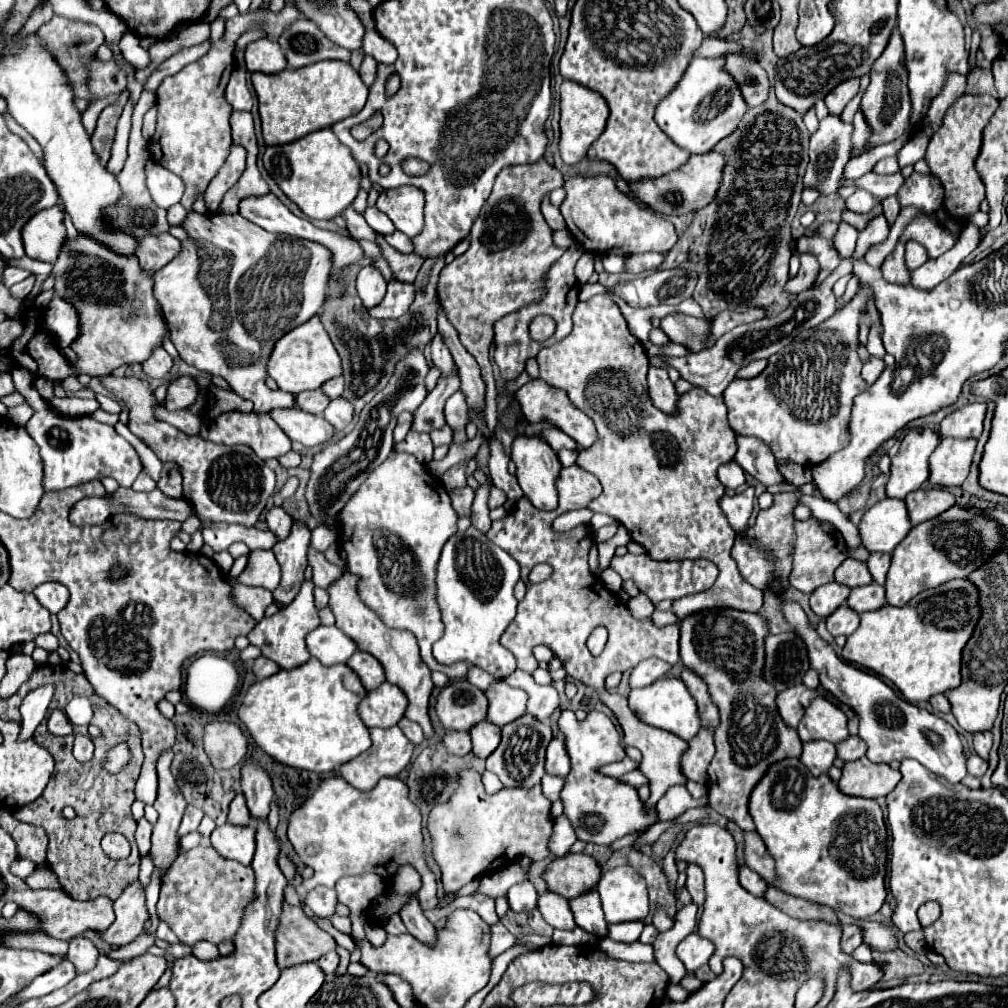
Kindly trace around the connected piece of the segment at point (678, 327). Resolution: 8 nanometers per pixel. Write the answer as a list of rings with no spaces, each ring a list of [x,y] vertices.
[[[681,312],[669,314],[661,320],[661,330],[667,338],[675,344],[683,344],[689,352],[701,352],[711,338],[711,320],[709,318],[695,318]]]

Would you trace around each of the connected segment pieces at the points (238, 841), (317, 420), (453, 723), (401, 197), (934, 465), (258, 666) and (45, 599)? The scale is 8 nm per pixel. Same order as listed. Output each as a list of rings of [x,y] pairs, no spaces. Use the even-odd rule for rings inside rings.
[[[225,824],[213,830],[211,844],[223,858],[237,860],[247,866],[255,854],[255,830],[253,826]]]
[[[299,408],[295,410],[275,410],[271,414],[279,428],[295,442],[301,442],[303,446],[321,446],[329,442],[335,436],[335,428],[323,418],[315,414],[307,414]]]
[[[457,680],[441,690],[435,710],[447,730],[469,732],[475,724],[487,718],[487,706],[485,692],[467,680]]]
[[[403,186],[379,194],[377,208],[387,214],[395,228],[407,236],[417,236],[423,230],[423,192]]]
[[[945,438],[939,442],[935,452],[929,458],[929,482],[933,486],[961,486],[969,476],[969,466],[973,460],[977,440],[957,440]]]
[[[259,656],[259,658],[253,662],[253,672],[255,672],[255,676],[257,676],[259,680],[269,678],[269,676],[277,674],[279,670],[281,670],[281,668],[279,668],[273,660],[269,660],[269,658],[265,658],[265,656]]]
[[[47,582],[43,586],[37,586],[33,594],[39,600],[39,604],[43,608],[47,608],[51,614],[61,612],[65,608],[65,604],[69,602],[69,590],[57,582]]]

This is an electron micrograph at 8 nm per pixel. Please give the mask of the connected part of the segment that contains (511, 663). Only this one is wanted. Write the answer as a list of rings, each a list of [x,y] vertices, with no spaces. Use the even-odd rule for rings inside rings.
[[[469,526],[465,532],[455,532],[443,546],[441,560],[437,566],[437,602],[443,610],[445,636],[433,646],[435,660],[447,666],[461,660],[475,662],[475,666],[487,670],[489,674],[497,678],[507,678],[515,670],[515,656],[501,646],[499,638],[517,612],[517,600],[513,594],[517,580],[519,580],[519,564],[503,548],[489,542],[481,530]]]

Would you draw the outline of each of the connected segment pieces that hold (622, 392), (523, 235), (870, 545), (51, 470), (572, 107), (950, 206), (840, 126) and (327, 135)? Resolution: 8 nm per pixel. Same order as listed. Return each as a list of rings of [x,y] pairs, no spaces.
[[[597,294],[587,302],[579,302],[573,314],[573,332],[561,342],[539,350],[537,362],[541,378],[549,386],[565,390],[569,400],[597,426],[597,442],[583,450],[583,460],[577,462],[579,468],[597,476],[603,486],[601,496],[589,504],[589,510],[607,514],[621,522],[629,530],[631,538],[649,550],[647,554],[655,560],[707,558],[717,564],[719,578],[715,584],[709,590],[695,594],[693,598],[675,600],[673,612],[679,618],[705,608],[735,608],[757,612],[763,606],[763,592],[753,588],[739,574],[735,560],[731,558],[735,530],[719,510],[719,494],[725,494],[725,486],[717,478],[717,468],[731,462],[735,456],[735,432],[727,424],[727,408],[723,406],[723,400],[711,398],[705,390],[689,390],[681,396],[677,418],[657,410],[651,404],[647,392],[647,356],[641,350],[641,342],[629,332],[619,306],[609,294]]]
[[[539,160],[521,168],[503,168],[495,178],[491,198],[485,202],[479,218],[469,234],[471,246],[465,254],[457,256],[451,264],[441,270],[439,276],[439,300],[447,310],[449,322],[457,328],[461,344],[475,356],[481,366],[483,382],[487,384],[487,428],[491,440],[489,476],[509,500],[517,502],[523,492],[519,490],[517,478],[507,472],[509,456],[503,444],[495,440],[497,412],[495,412],[495,380],[493,368],[489,368],[489,348],[493,340],[493,322],[529,306],[545,296],[545,274],[563,256],[563,248],[553,244],[553,230],[545,222],[539,206],[545,194],[563,186],[563,176],[557,168]]]
[[[885,498],[869,508],[859,524],[863,546],[869,552],[893,552],[913,528],[903,500]]]
[[[13,368],[13,370],[15,372],[11,372],[11,376],[17,390],[23,394],[25,402],[33,408],[33,416],[27,422],[27,432],[41,448],[41,458],[45,464],[45,476],[43,476],[45,492],[59,492],[71,486],[81,486],[91,480],[101,480],[105,476],[115,478],[121,486],[131,486],[135,482],[135,478],[143,470],[141,460],[135,448],[125,438],[121,438],[113,426],[101,424],[91,416],[81,416],[81,418],[61,416],[39,394],[31,394],[27,398],[27,384],[33,384],[33,374],[23,368]]]
[[[565,80],[561,84],[561,142],[559,142],[559,150],[561,150],[561,158],[565,164],[573,166],[587,156],[589,146],[605,130],[607,118],[609,118],[609,106],[601,94],[597,94],[577,82],[571,82],[571,80]]]
[[[963,94],[945,114],[941,128],[933,134],[929,142],[929,150],[925,154],[925,160],[931,168],[931,174],[935,174],[943,188],[945,188],[945,202],[943,210],[959,224],[969,220],[985,200],[985,186],[975,170],[975,160],[979,156],[981,146],[981,134],[995,110],[999,108],[999,100],[991,96],[971,96]]]
[[[829,114],[819,122],[817,132],[811,136],[811,146],[809,146],[809,166],[805,174],[805,186],[817,186],[821,194],[831,194],[837,192],[839,178],[843,174],[845,164],[851,158],[851,134],[853,134],[853,124],[843,122],[839,114]]]
[[[331,128],[303,136],[283,146],[267,146],[263,154],[265,170],[279,182],[285,196],[295,202],[311,220],[333,220],[353,204],[359,192],[361,170],[351,150],[339,142]]]

